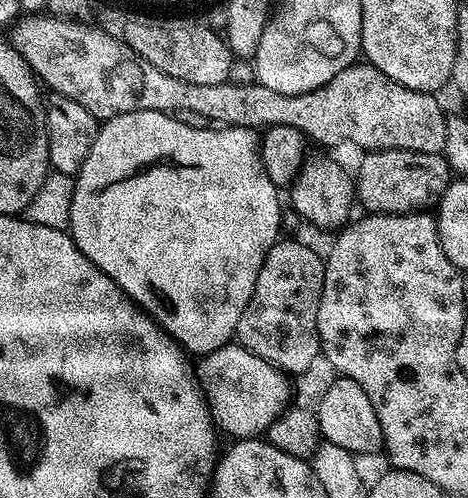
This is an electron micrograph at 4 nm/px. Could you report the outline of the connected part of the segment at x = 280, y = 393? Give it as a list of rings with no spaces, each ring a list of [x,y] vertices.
[[[229,344],[203,355],[195,363],[194,373],[213,423],[221,435],[229,434],[232,440],[263,435],[276,417],[288,409],[293,397],[289,375],[239,344]]]

